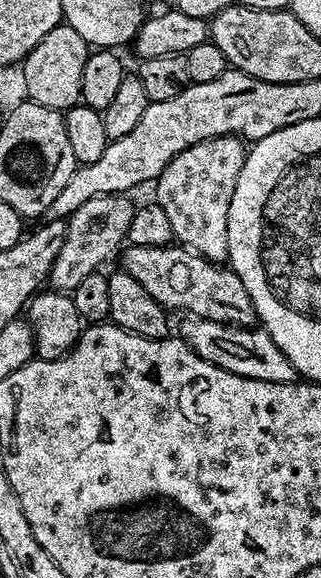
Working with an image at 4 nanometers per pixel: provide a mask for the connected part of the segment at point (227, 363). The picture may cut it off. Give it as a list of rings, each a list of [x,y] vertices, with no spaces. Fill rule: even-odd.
[[[195,317],[181,319],[184,320],[180,323],[179,338],[187,343],[190,350],[198,353],[198,357],[242,377],[275,383],[297,382],[298,376],[294,365],[290,365],[290,357],[286,357],[286,353],[282,353],[282,349],[274,345],[267,331],[252,327],[233,327],[231,323]]]

